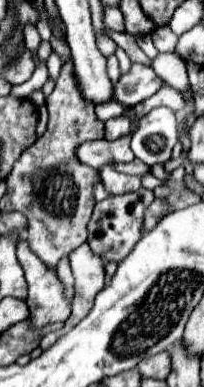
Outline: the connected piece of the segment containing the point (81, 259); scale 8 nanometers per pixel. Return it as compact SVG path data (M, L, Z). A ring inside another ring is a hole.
M88 244L78 246L78 250L74 250L70 256L70 268L74 274L74 292L76 292L76 307L72 307L71 315L66 320L61 330L46 334L40 340L40 348L46 350L50 348L60 336L64 336L74 326L76 326L86 314L90 312L94 298L98 296L98 292L104 288L104 264L102 260L90 250Z

